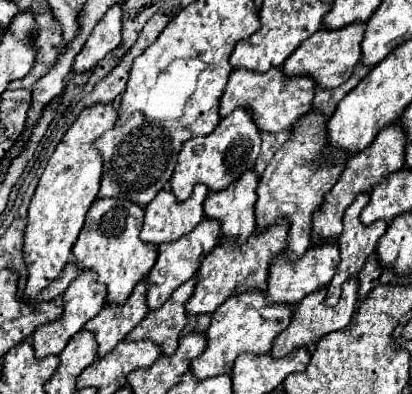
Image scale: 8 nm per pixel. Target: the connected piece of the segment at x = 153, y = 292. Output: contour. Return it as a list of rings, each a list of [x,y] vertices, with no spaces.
[[[205,219],[199,227],[195,227],[185,237],[171,241],[171,243],[165,243],[165,245],[159,245],[159,257],[157,257],[153,269],[149,271],[149,275],[145,277],[145,281],[147,281],[147,307],[151,311],[159,309],[179,285],[183,285],[185,281],[189,281],[197,273],[203,257],[219,243],[219,233],[221,233],[221,225],[217,225],[217,221]]]

